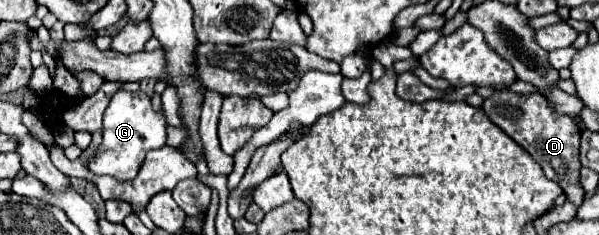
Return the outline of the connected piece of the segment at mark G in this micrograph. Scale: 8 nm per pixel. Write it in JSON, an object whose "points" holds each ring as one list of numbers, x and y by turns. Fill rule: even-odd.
{"points":[[124,91,114,93,104,111,104,133,102,145,96,157,88,163,88,169,94,175,110,175,118,181,132,181,144,163,144,157,150,149,160,149,166,145,166,115,164,109,154,109,152,101,146,93]]}

